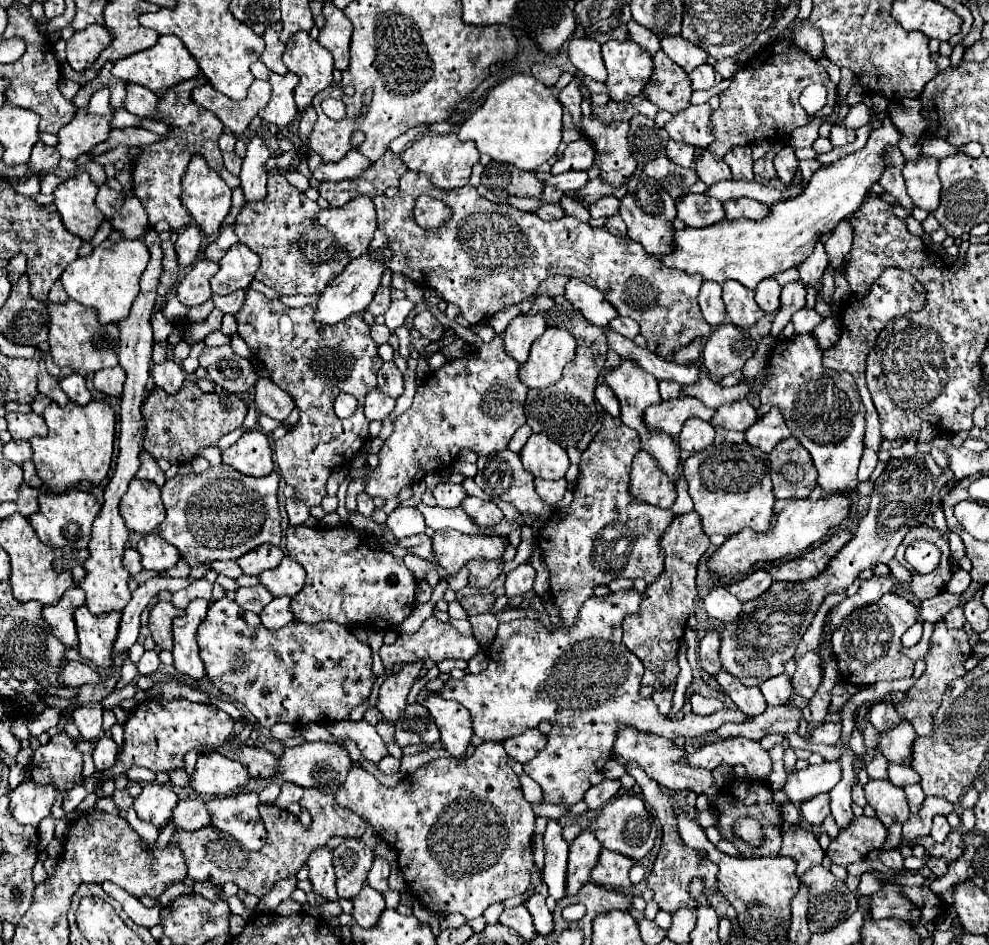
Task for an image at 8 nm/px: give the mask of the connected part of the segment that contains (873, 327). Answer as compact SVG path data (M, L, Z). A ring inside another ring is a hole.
M889 267L887 271L883 271L883 275L871 285L871 291L865 297L857 297L851 295L849 303L841 309L841 337L839 341L827 349L823 353L823 367L827 369L835 369L835 371L847 371L855 377L863 405L865 405L865 421L867 421L867 429L865 429L865 447L877 449L883 441L881 431L879 431L879 417L875 411L875 405L871 401L869 389L867 389L867 381L865 381L865 363L867 363L867 355L875 345L875 339L879 335L879 331L885 327L885 323L889 323L891 319L911 313L911 311L921 311L927 303L927 293L923 291L923 285L909 273L903 271L899 267Z

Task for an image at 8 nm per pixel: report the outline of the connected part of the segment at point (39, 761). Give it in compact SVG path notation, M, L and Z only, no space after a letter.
M57 733L49 743L41 745L31 759L31 779L39 785L53 785L67 793L83 781L83 755L67 733Z

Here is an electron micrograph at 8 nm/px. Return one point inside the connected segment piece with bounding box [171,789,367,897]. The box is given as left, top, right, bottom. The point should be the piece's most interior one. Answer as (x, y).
(209, 855)

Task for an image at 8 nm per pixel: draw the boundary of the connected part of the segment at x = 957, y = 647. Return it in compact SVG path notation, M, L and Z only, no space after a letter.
M943 621L935 623L935 631L933 631L933 637L931 637L931 649L929 649L929 653L925 657L927 669L915 681L915 685L905 693L905 697L895 703L895 709L899 711L899 715L903 715L903 719L909 721L915 727L917 735L925 735L925 737L931 735L933 715L941 705L941 697L943 697L947 685L953 679L957 679L957 677L961 677L965 673L963 663L965 663L965 659L969 655L971 655L971 645L969 645L967 633L963 629L947 629Z

